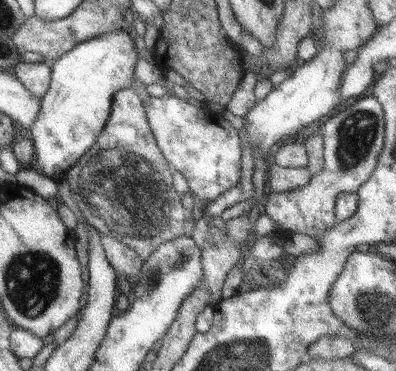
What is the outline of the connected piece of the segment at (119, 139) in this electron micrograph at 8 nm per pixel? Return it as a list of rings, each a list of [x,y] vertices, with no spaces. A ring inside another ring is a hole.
[[[129,87],[117,92],[115,101],[113,101],[111,116],[109,117],[108,124],[105,125],[104,132],[100,134],[96,145],[89,148],[88,151],[76,161],[76,164],[68,169],[67,173],[65,173],[65,181],[67,181],[71,187],[71,192],[73,192],[73,196],[75,196],[74,201],[76,203],[81,201],[81,211],[84,210],[87,221],[93,226],[98,227],[99,230],[103,231],[105,234],[111,234],[125,245],[128,245],[133,251],[136,251],[145,262],[145,259],[148,259],[159,245],[185,235],[183,225],[185,225],[185,219],[187,219],[191,213],[183,207],[181,203],[181,193],[177,193],[177,169],[169,163],[168,158],[164,157],[163,151],[160,149],[160,146],[157,145],[157,141],[153,136],[153,129],[149,126],[147,115],[149,106],[145,106],[145,97],[141,97],[141,93],[140,97],[138,97],[135,94],[135,90],[136,89],[133,89],[133,87]]]

